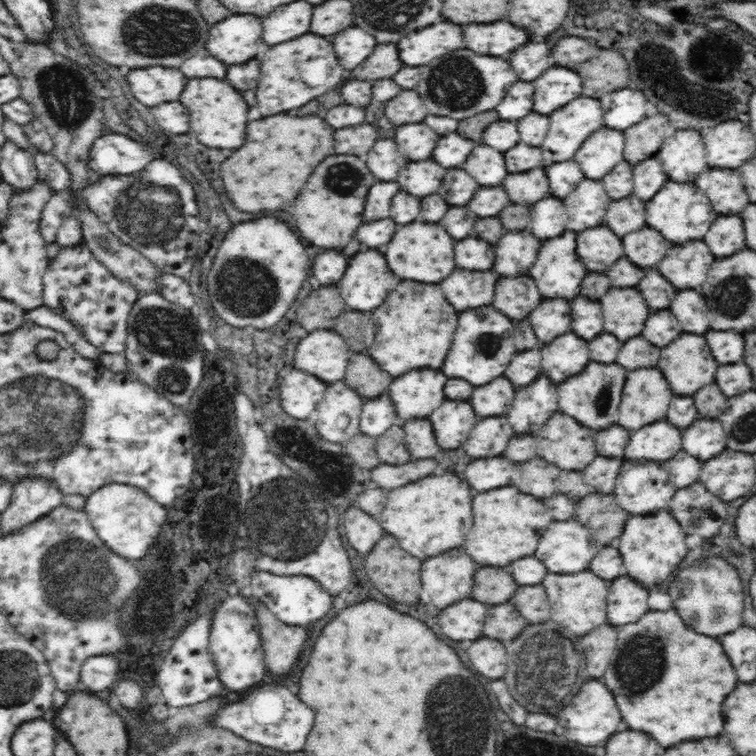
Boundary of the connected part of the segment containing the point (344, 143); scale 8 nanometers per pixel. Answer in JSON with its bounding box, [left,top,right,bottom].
[334,124,378,156]

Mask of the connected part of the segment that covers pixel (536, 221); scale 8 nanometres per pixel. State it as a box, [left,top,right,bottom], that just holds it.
[530,198,568,238]

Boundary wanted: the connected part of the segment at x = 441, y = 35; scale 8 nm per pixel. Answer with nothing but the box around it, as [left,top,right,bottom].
[398,22,464,66]

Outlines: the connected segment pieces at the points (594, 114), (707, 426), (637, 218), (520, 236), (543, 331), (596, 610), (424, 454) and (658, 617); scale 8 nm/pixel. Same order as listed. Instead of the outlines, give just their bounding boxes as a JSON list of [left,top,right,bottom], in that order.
[[542,100,602,162],[682,420,726,460],[604,196,646,238],[494,232,540,276],[528,300,572,344],[542,572,608,642],[404,420,440,458],[602,608,736,746]]

